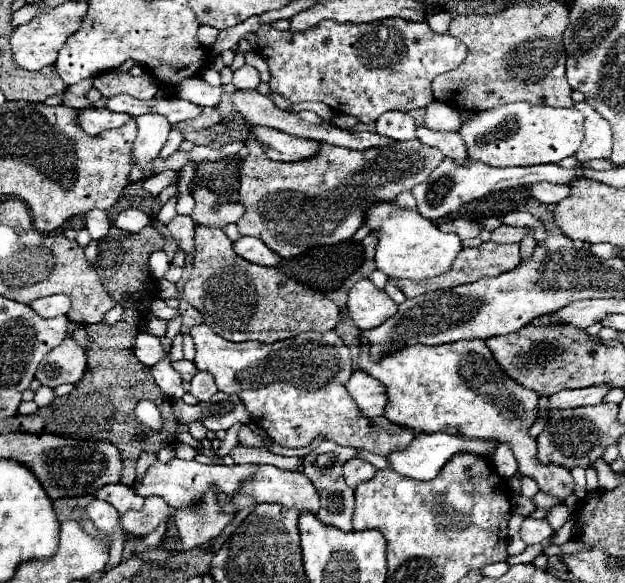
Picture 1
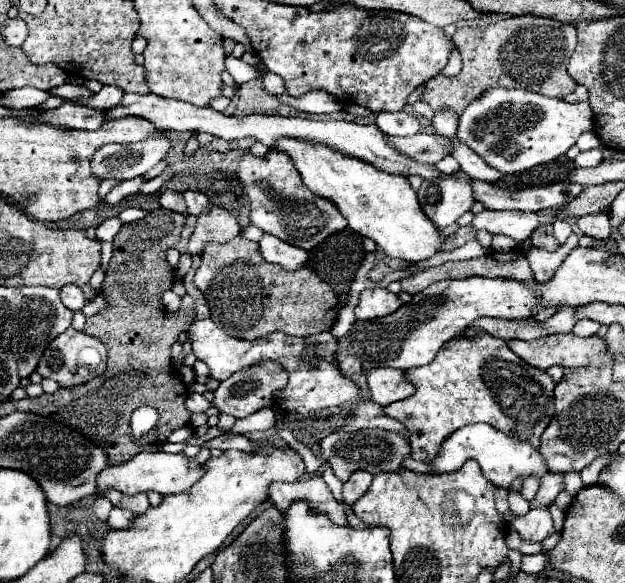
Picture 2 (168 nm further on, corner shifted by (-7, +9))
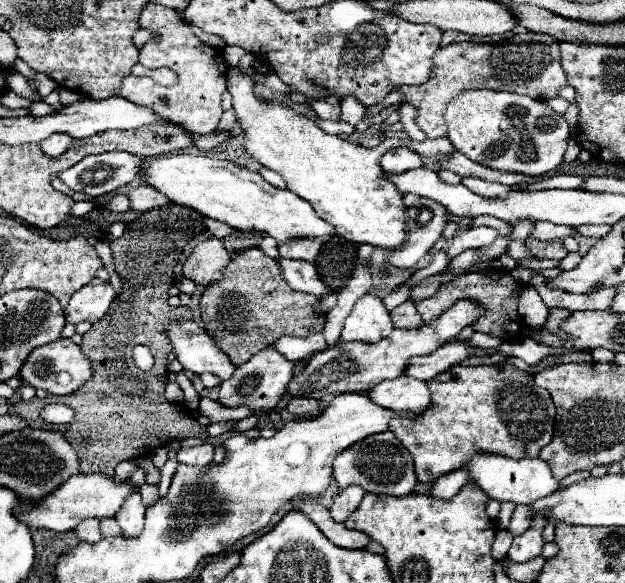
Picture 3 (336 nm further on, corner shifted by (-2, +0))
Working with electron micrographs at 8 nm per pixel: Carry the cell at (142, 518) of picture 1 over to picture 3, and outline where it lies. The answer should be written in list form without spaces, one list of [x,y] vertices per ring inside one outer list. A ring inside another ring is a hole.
[[[115,518],[101,520],[101,536],[121,536],[121,528],[117,526]]]

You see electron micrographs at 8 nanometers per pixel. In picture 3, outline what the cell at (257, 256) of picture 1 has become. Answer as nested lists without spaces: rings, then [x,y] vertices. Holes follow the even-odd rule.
[[[279,258],[279,264],[283,268],[283,276],[289,282],[289,286],[293,290],[299,292],[307,292],[307,294],[315,294],[317,298],[323,298],[327,294],[331,294],[331,290],[321,282],[317,268],[313,262],[299,262],[299,260],[285,260]]]

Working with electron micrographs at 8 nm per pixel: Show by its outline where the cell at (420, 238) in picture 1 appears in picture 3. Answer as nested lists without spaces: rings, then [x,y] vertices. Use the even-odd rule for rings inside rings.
[[[229,66],[227,90],[233,96],[233,110],[237,124],[245,134],[245,150],[265,168],[275,170],[287,182],[287,188],[309,200],[315,212],[337,228],[337,234],[357,244],[373,244],[393,250],[405,242],[405,206],[403,196],[391,182],[381,182],[379,160],[397,146],[407,146],[425,158],[453,154],[455,148],[447,138],[415,142],[409,138],[386,138],[374,148],[357,146],[339,136],[327,134],[315,120],[297,114],[293,108],[277,102],[263,100],[255,92],[255,80],[239,68]]]

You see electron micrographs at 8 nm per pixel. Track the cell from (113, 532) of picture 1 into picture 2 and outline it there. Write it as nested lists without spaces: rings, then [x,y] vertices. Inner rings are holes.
[[[98,497],[96,501],[94,501],[94,513],[96,513],[96,517],[98,519],[108,519],[108,513],[110,513],[110,509],[112,509],[112,503],[106,499],[106,497]]]

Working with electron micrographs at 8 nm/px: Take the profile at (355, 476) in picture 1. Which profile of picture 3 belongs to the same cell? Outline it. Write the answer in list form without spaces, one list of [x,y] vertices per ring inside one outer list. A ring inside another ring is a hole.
[[[349,486],[349,488],[341,490],[331,506],[331,518],[335,522],[345,522],[349,518],[349,514],[361,504],[363,496],[365,496],[365,492],[357,486]]]

